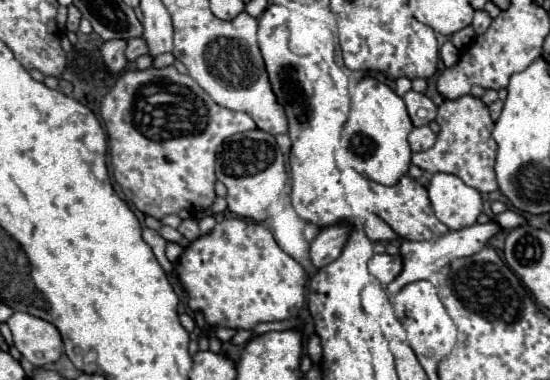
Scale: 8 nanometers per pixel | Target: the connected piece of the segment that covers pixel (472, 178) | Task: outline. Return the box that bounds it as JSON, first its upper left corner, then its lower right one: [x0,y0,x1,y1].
[411,96,497,192]

